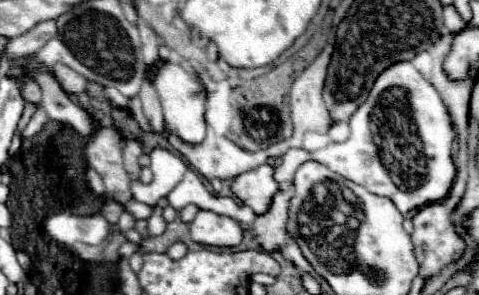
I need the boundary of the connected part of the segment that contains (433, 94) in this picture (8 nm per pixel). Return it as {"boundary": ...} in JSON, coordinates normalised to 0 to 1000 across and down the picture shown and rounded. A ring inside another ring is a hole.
{"boundary":[[[858,207],[825,214],[825,227],[791,254],[766,349],[733,390],[729,431],[733,458],[712,485],[691,485],[649,519],[603,505],[591,525],[591,553],[574,573],[580,637],[601,641],[612,624],[616,573],[653,539],[766,647],[812,668],[841,729],[933,668],[954,586],[942,525],[950,471],[942,397],[912,302]]]}

